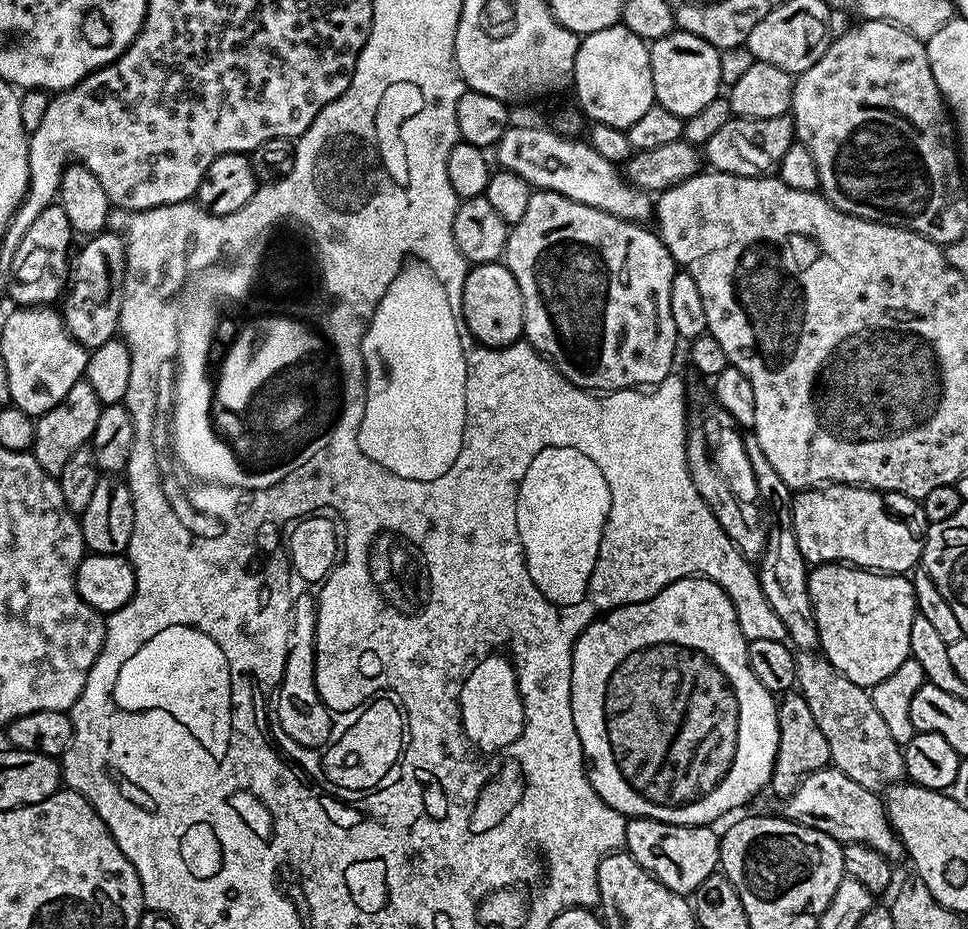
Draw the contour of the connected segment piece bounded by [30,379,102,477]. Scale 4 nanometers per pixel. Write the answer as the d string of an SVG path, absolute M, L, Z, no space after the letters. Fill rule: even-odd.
M83 379L70 386L66 398L62 398L58 406L46 410L46 414L35 417L36 429L30 451L38 466L42 466L42 470L46 470L52 476L59 477L60 471L65 469L66 462L70 462L72 455L91 441L98 426L101 407L98 394L94 394L94 386L90 386L90 382Z

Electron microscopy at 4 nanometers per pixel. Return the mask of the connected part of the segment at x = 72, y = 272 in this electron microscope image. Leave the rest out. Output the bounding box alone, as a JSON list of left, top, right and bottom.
[62,230,126,350]

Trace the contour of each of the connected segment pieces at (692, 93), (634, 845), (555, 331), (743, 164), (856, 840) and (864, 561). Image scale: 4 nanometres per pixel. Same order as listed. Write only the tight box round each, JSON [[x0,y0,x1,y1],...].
[[648,30,721,118],[624,818,720,897],[502,190,678,394],[702,115,796,176],[782,766,902,862],[792,484,926,574]]

